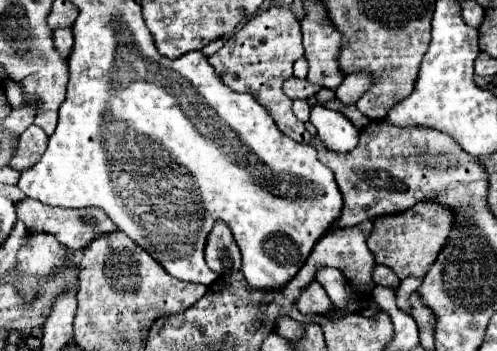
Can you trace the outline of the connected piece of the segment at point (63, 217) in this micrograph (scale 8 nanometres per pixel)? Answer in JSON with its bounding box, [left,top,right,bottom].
[16,198,116,250]

